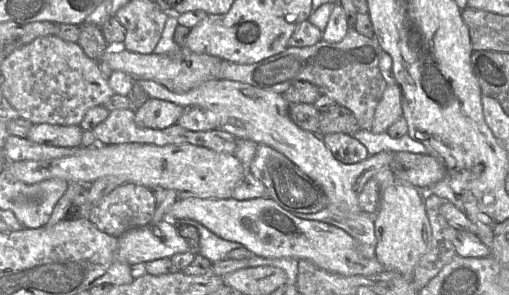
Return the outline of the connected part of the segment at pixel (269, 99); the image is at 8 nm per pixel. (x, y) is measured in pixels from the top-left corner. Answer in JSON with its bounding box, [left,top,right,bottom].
[134,79,395,212]

